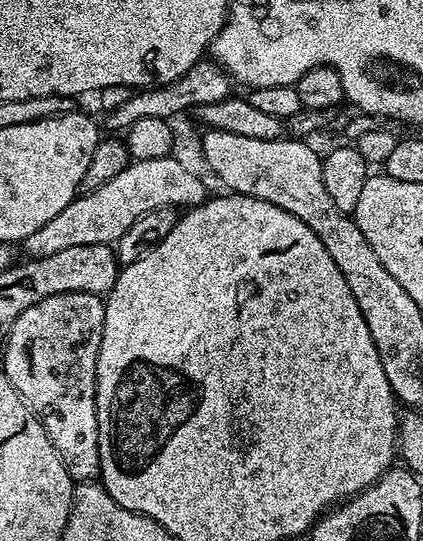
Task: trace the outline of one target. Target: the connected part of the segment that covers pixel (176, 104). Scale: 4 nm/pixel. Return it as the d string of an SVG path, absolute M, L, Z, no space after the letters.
M201 59L198 63L194 63L194 67L190 67L190 71L186 71L186 75L170 83L144 87L133 92L132 97L126 99L126 103L121 103L119 107L114 107L114 111L106 114L102 125L108 131L127 131L130 123L135 123L138 119L154 119L155 117L172 119L175 118L175 113L180 113L183 109L194 111L199 105L218 103L222 99L233 96L234 89L232 88L234 88L232 78L217 61Z

